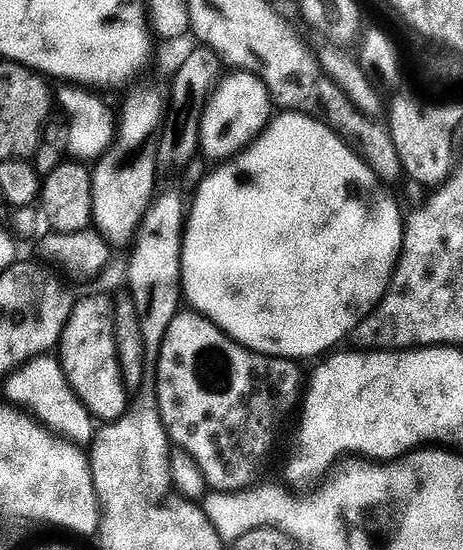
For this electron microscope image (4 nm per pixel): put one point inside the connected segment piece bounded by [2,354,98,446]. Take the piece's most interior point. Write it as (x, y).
(40, 387)

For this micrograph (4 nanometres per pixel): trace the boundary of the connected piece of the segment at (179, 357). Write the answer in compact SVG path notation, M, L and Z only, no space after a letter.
M181 310L170 322L170 330L166 330L166 338L162 342L159 360L154 365L154 384L156 380L156 401L155 407L160 414L160 421L164 424L164 429L168 432L169 441L176 448L186 450L198 462L202 474L206 478L209 489L218 492L238 492L248 490L253 487L256 475L260 472L260 467L264 464L264 459L272 452L272 443L276 440L276 431L284 424L284 419L288 415L297 411L302 400L302 380L300 384L301 365L295 360L284 360L281 356L263 356L260 352L252 352L244 344L225 334L215 322L209 320L207 316L201 316L195 310Z

